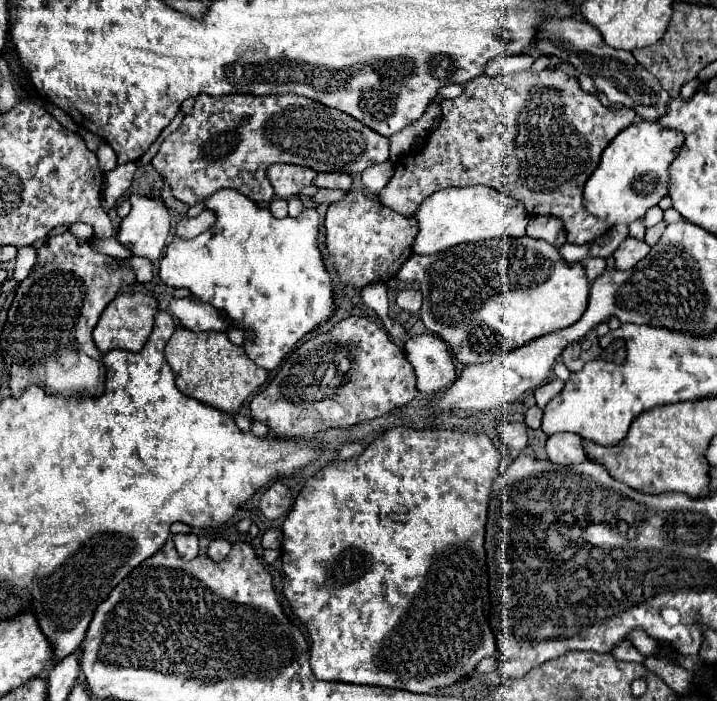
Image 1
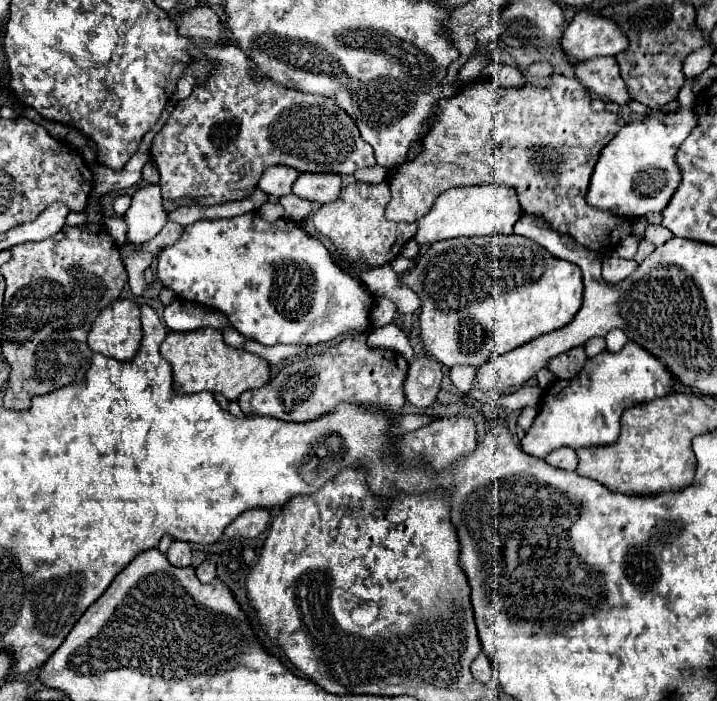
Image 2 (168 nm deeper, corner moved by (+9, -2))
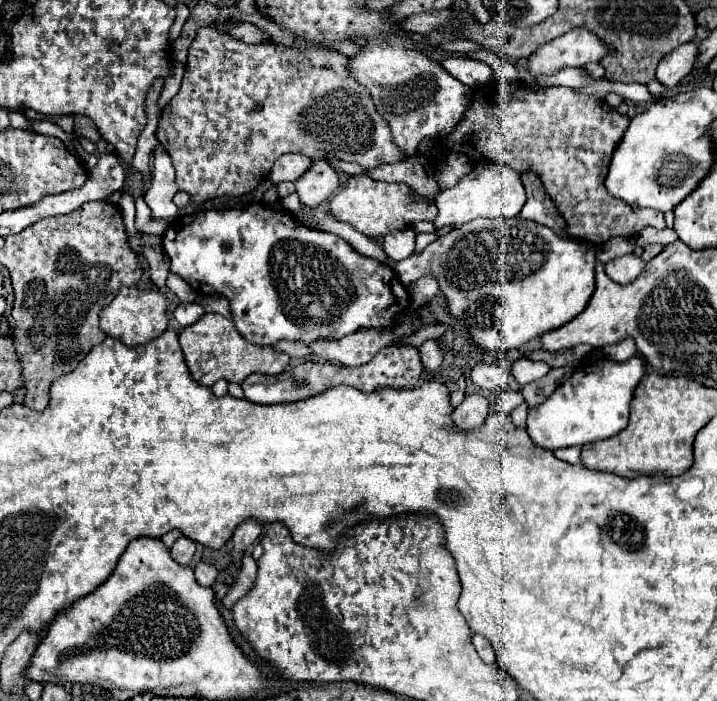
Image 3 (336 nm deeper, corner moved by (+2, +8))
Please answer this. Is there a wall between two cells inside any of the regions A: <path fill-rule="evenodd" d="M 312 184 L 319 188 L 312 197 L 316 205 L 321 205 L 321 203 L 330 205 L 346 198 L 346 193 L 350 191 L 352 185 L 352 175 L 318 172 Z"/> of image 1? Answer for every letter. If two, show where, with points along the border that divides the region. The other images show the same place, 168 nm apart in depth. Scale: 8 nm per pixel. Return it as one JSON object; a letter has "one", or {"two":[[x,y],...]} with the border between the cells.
{"A":{"two":[[319,189],[328,187],[343,189],[346,192]]}}

